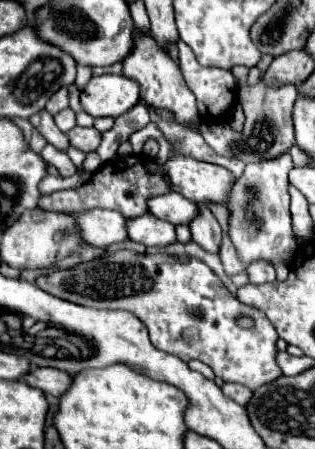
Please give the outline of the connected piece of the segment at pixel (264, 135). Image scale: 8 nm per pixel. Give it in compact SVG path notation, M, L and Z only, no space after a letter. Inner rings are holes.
M261 74L257 84L253 86L245 84L243 92L239 92L239 104L245 110L245 126L241 134L233 132L229 126L223 126L223 122L203 122L199 132L215 152L223 156L237 156L245 164L263 158L275 158L281 152L287 152L295 140L291 122L291 108L295 98L297 98L297 86L281 84L281 88L269 88L269 84L265 84L265 78Z

